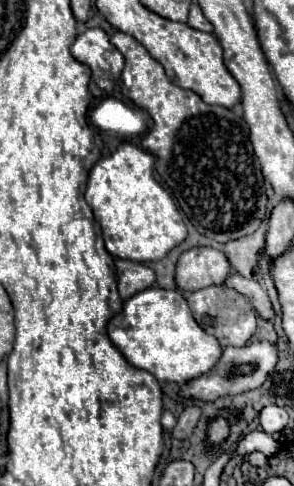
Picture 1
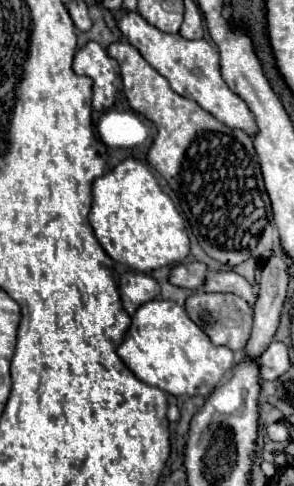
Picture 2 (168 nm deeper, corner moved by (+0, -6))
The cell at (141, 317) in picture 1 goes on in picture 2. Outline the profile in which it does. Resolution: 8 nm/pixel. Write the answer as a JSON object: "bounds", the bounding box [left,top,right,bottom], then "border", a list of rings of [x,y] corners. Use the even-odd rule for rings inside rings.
{"bounds":[117,299,233,397],"border":[[[153,299],[135,311],[117,353],[143,383],[159,387],[175,397],[209,395],[225,371],[233,367],[233,351],[229,347],[215,347],[187,317],[185,309],[167,299]]]}

